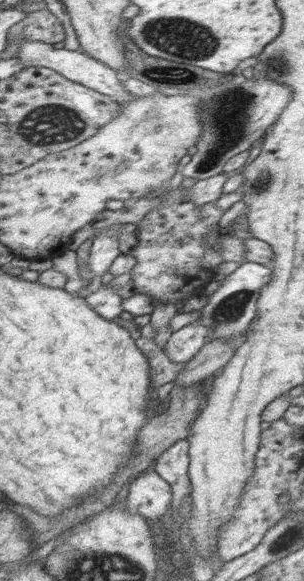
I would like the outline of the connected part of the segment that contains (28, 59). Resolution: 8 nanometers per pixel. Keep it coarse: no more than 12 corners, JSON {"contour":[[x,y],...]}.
{"contour":[[19,41],[25,68],[44,67],[129,102],[121,74],[81,50]]}

